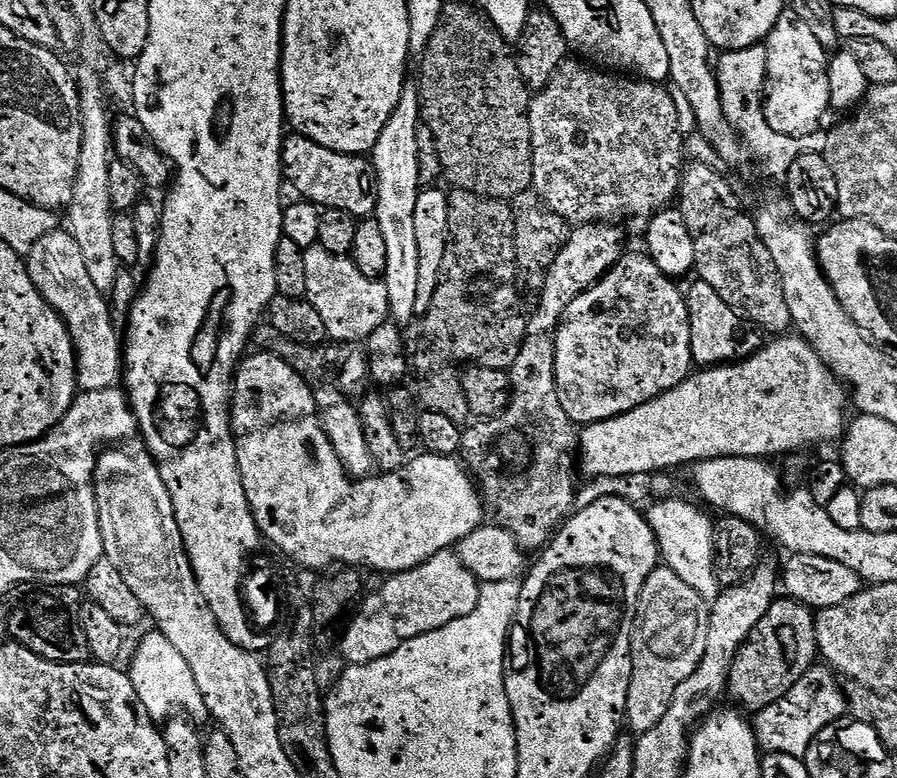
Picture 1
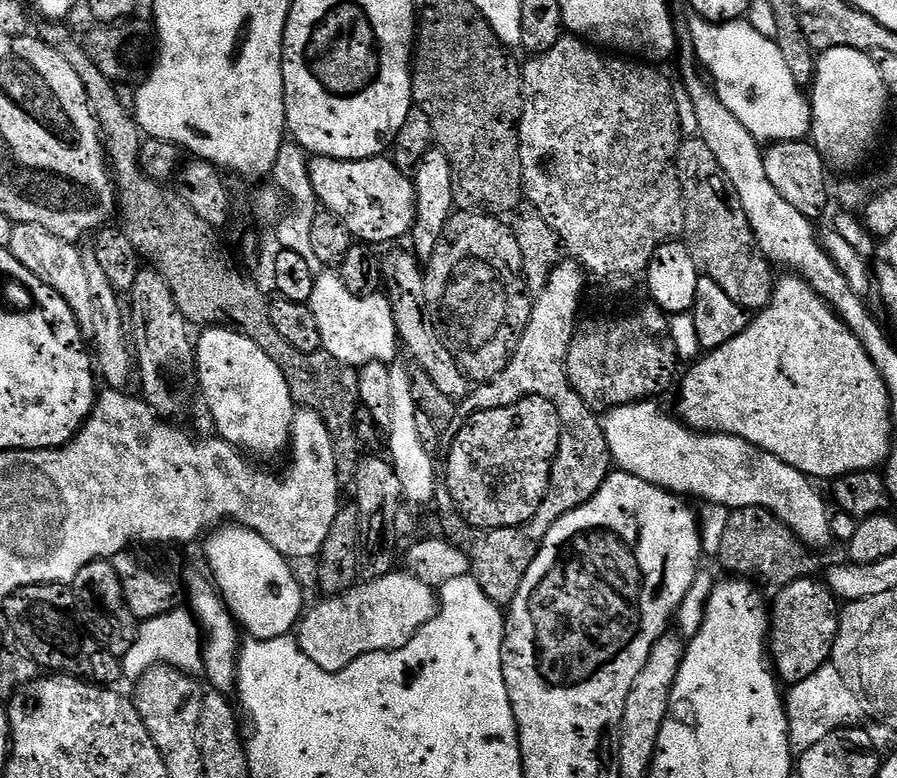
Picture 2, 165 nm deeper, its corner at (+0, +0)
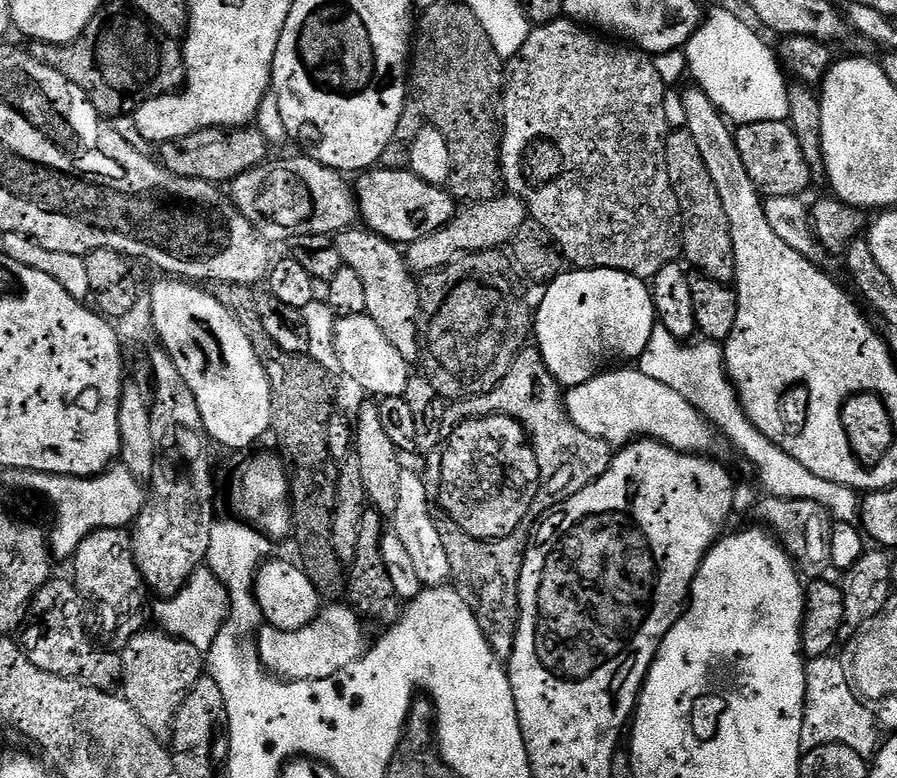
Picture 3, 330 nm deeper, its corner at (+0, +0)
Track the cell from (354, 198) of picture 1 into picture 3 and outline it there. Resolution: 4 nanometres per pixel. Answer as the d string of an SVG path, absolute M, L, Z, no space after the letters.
M376 166L365 171L357 180L360 181L354 184L354 195L363 227L369 232L377 232L382 238L391 240L397 246L407 246L418 238L426 238L434 234L439 228L444 228L458 211L458 204L449 191L439 184L431 184L418 178L410 170L395 172L389 168Z

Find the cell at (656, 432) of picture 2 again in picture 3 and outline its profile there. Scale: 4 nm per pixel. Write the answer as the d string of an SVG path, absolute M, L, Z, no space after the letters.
M620 366L617 372L601 371L599 374L587 380L585 384L580 384L577 388L567 389L563 397L564 406L568 410L568 417L586 434L594 438L602 438L607 444L613 446L623 446L631 444L637 438L647 438L659 440L661 444L670 446L679 452L689 454L708 454L711 448L718 441L718 433L713 428L712 423L704 417L699 410L678 390L670 390L670 386L662 386L662 382L657 379L648 378L646 374L640 372L636 366Z

